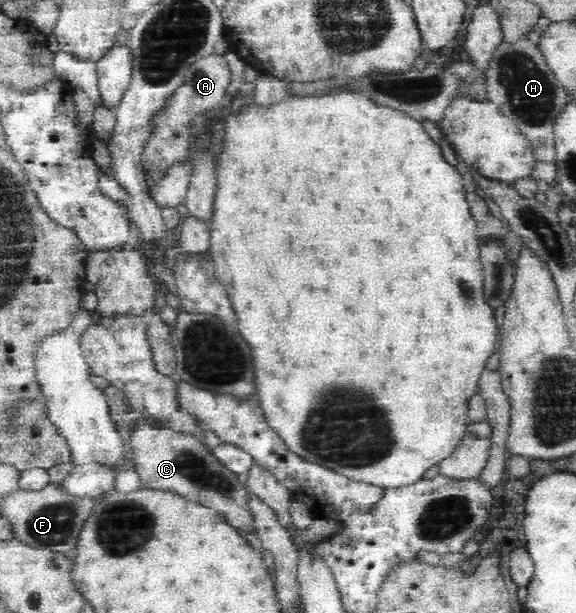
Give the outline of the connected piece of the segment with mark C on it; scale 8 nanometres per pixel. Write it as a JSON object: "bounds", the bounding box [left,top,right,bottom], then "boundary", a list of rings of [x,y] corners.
{"bounds":[128,417,263,551],"boundary":[[[142,417],[137,420],[136,429],[132,431],[128,441],[134,469],[140,477],[142,488],[172,490],[192,502],[224,512],[228,524],[240,529],[240,534],[252,548],[258,551],[263,549],[249,505],[253,494],[247,487],[245,476],[236,474],[218,460],[204,441],[186,431],[151,427]]]}

